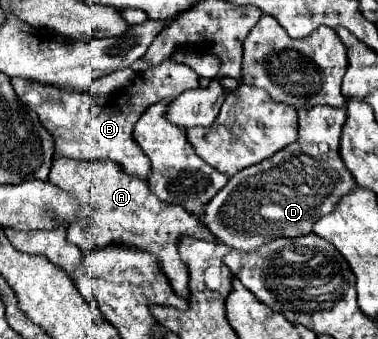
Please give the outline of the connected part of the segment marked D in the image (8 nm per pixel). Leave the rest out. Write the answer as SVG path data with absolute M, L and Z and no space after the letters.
M312 107L312 109L300 109L298 111L298 139L290 143L288 147L280 149L272 157L242 169L236 173L226 187L210 201L204 205L202 221L204 225L220 237L228 247L240 249L240 251L256 251L262 245L266 245L272 239L280 237L304 237L312 233L312 225L324 217L336 211L336 205L342 201L344 195L354 191L358 185L344 165L340 157L340 135L342 127L348 119L346 109L336 109L336 107Z

